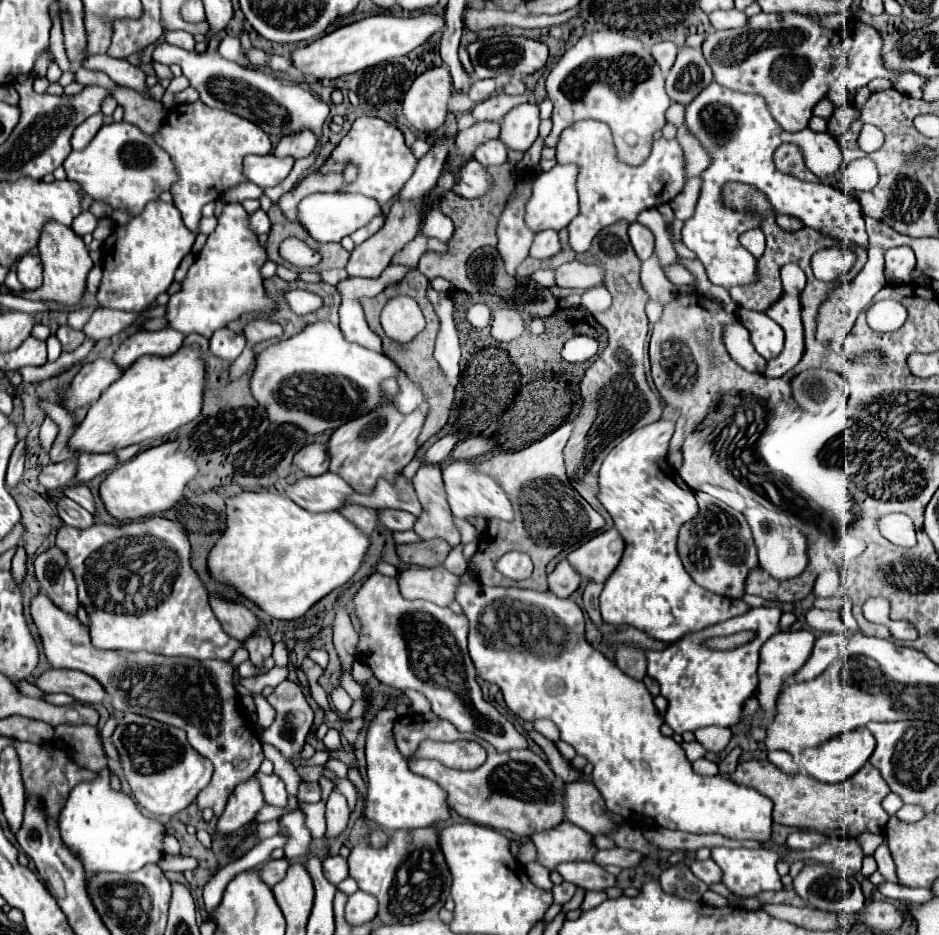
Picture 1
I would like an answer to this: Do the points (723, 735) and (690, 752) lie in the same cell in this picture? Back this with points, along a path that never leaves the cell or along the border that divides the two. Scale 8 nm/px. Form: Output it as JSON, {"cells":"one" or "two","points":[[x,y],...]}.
{"cells":"two","points":[[696,740],[708,752]]}

